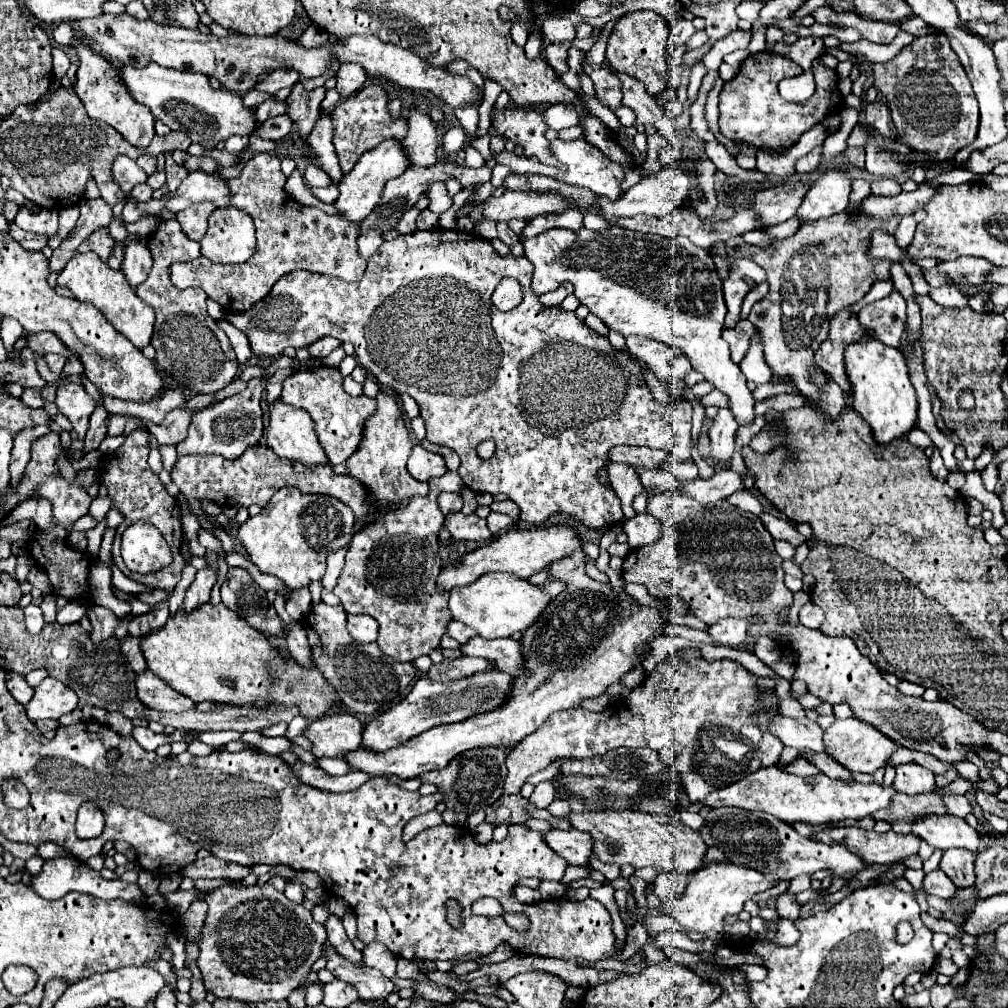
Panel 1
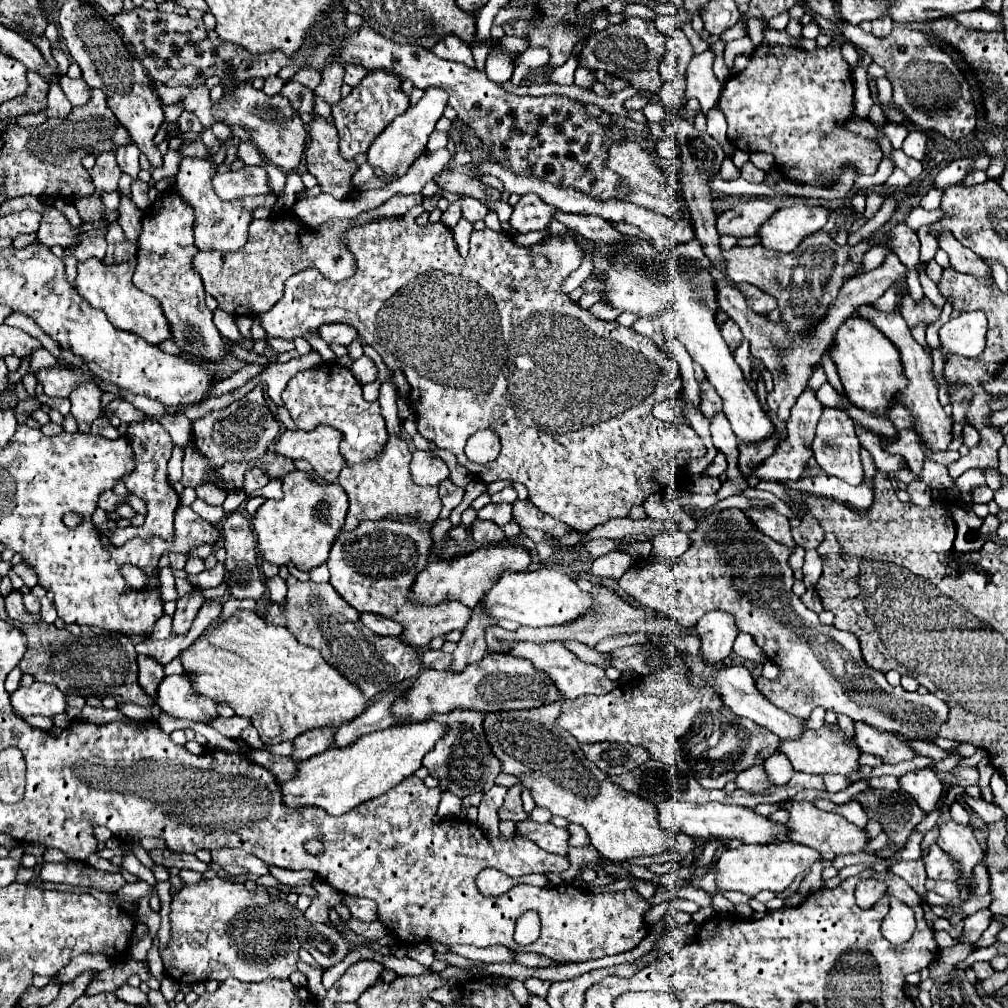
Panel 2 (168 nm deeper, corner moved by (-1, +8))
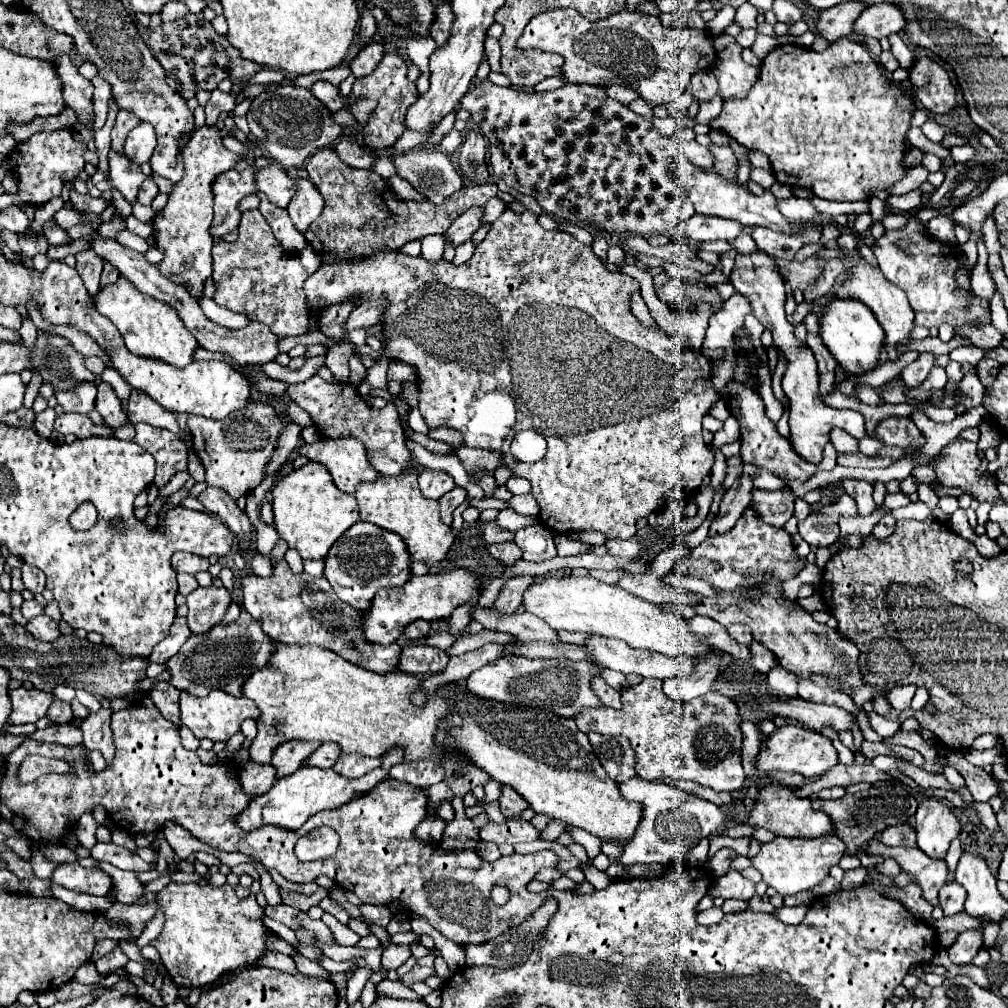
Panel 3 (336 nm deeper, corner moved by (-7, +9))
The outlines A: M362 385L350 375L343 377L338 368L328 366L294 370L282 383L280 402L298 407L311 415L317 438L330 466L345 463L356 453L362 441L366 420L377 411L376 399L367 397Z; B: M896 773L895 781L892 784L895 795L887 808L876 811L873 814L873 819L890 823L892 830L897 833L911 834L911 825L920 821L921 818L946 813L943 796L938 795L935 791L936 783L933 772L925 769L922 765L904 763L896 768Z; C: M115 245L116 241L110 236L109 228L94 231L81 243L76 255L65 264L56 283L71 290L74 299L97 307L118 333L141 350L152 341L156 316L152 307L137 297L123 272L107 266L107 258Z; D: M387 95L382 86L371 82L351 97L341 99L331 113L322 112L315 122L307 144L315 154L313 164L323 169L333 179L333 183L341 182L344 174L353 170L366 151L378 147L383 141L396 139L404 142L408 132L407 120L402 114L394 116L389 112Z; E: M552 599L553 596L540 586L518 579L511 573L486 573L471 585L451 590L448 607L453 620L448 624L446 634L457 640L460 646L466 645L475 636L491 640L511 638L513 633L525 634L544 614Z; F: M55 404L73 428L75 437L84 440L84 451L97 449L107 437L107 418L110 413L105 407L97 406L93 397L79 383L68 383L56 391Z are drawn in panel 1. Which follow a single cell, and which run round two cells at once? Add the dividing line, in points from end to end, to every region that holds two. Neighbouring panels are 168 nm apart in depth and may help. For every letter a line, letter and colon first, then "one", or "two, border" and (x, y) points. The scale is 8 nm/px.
A: two, border (344, 377), (342, 379), (342, 386), (347, 392), (353, 396), (363, 394)
B: two, border (935, 791), (918, 794), (895, 792)
C: two, border (77, 252), (91, 250), (106, 262)
D: two, border (331, 113), (333, 127), (331, 141), (339, 168), (344, 173)
E: two, border (453, 620), (456, 619), (475, 629), (478, 635)
F: two, border (96, 405), (89, 416), (88, 426), (82, 437)

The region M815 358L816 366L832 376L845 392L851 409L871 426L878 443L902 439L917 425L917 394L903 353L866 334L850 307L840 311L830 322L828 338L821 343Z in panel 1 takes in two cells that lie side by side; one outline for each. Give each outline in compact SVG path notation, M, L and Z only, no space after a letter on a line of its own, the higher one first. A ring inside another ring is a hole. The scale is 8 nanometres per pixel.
M850 307L840 311L830 322L828 338L816 351L816 366L841 387L849 398L852 396L849 378L845 373L844 352L848 345L859 341L866 334Z
M864 334L859 341L851 343L845 349L844 363L852 393L852 396L849 397L849 406L871 426L878 443L888 444L906 436L917 425L917 394L911 384L905 357L899 348L885 346L881 341Z

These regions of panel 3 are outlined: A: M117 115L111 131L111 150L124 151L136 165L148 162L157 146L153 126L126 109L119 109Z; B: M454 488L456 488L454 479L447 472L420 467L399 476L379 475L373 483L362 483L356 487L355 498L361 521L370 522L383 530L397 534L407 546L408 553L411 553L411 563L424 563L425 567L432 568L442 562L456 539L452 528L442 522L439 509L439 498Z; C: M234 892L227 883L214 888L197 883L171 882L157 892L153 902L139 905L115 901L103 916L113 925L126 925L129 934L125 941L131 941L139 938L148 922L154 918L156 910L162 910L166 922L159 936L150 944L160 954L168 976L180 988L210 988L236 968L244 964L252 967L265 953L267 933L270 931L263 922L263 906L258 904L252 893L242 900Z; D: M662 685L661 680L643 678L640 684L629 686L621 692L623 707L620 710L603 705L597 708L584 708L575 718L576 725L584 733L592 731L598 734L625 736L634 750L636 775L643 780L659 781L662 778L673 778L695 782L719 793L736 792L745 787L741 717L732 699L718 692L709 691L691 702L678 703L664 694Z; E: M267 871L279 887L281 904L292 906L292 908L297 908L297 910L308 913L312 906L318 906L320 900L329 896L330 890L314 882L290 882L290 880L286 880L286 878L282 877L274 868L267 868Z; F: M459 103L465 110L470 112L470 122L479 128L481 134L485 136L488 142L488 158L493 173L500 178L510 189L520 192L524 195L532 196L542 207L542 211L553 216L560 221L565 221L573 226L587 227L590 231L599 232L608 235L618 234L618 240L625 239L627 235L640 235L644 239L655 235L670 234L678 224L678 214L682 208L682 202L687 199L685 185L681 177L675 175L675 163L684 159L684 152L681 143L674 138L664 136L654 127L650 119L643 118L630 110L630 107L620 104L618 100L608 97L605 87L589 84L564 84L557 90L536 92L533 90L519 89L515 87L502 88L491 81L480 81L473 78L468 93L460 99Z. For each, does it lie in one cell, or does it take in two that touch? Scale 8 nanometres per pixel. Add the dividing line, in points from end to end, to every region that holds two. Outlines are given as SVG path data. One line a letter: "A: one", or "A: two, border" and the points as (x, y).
A: two, border (141, 121), (126, 135), (123, 150)
B: two, border (418, 468), (416, 481), (419, 491), (426, 498), (438, 501)
C: one
D: one
E: two, border (279, 887), (291, 891), (299, 891), (306, 895), (310, 895), (320, 887)
F: one

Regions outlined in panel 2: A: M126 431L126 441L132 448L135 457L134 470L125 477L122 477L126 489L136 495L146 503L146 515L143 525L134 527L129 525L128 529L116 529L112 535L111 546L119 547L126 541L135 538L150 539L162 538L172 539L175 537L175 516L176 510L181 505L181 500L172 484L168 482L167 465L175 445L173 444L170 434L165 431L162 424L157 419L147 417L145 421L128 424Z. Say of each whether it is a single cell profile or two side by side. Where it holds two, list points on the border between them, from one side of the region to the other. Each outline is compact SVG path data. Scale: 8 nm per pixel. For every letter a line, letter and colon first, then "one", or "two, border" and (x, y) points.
A: one

